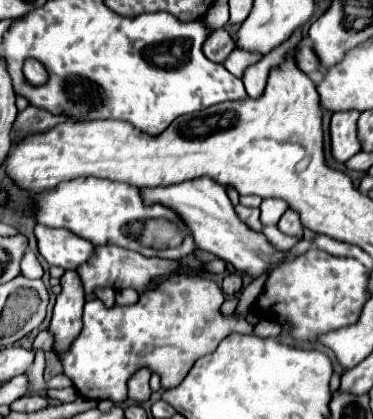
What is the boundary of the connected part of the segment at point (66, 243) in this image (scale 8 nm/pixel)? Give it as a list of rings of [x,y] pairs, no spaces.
[[[36,226],[34,234],[38,238],[38,250],[50,266],[60,266],[64,270],[76,270],[96,252],[96,246],[66,228]]]

